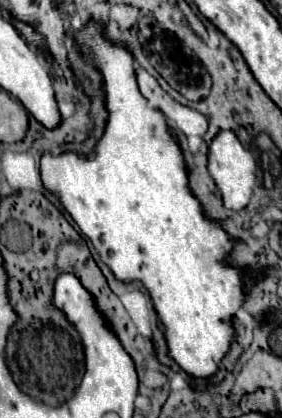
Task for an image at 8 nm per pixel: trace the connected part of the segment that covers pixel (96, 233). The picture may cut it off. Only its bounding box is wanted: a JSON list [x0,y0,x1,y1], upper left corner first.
[39,18,259,378]

